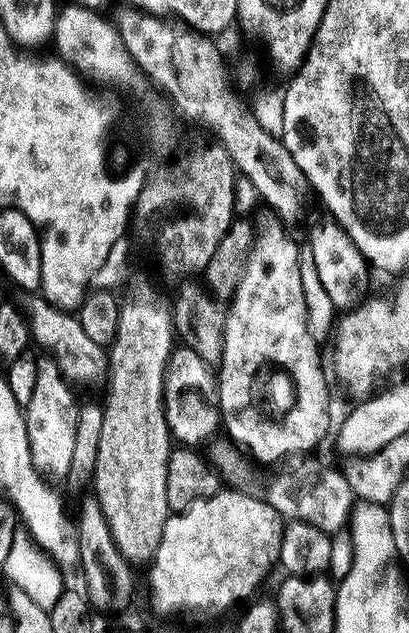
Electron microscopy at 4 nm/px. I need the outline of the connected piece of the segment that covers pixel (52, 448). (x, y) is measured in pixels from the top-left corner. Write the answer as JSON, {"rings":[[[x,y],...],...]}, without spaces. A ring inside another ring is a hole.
{"rings":[[[54,359],[38,360],[36,390],[32,390],[32,398],[24,405],[24,415],[34,469],[40,477],[50,482],[65,481],[68,477],[68,466],[72,466],[72,450],[76,447],[76,424],[80,404],[79,401],[74,401],[70,389],[71,385],[62,375]]]}

